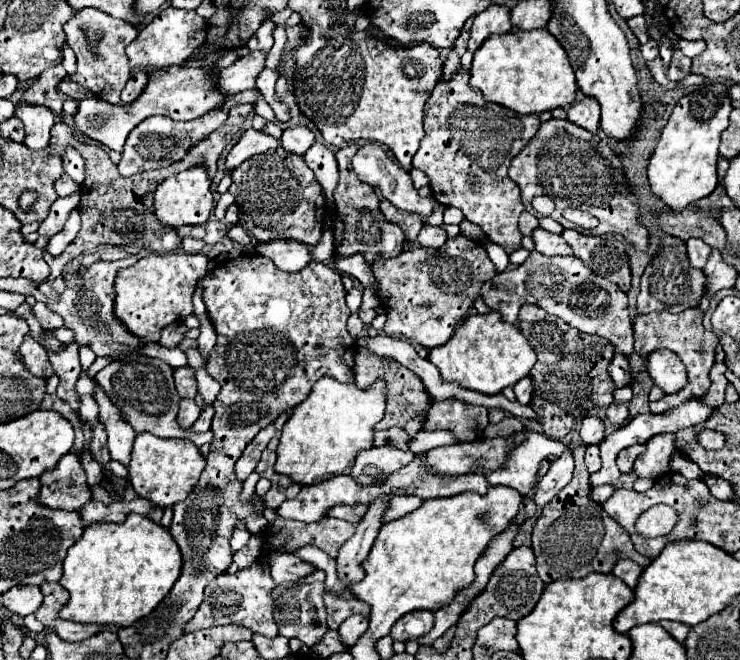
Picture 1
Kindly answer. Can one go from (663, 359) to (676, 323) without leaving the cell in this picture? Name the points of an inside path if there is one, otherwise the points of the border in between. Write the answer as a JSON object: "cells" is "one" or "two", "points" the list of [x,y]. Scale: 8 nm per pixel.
{"cells":"two","points":[[646,364],[647,357],[651,353],[655,353],[656,350],[661,349],[671,350],[685,364],[688,385],[675,394],[667,395]]}

